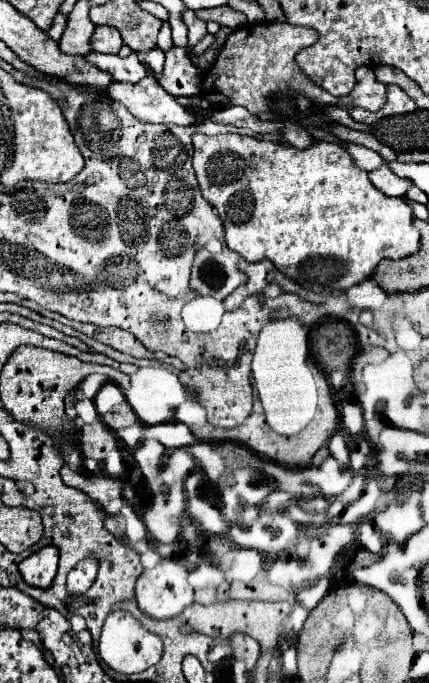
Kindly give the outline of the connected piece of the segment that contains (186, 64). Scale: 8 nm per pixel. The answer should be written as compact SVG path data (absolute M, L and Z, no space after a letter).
M173 46L165 52L165 66L162 74L154 74L164 90L172 96L192 96L200 92L200 70L186 58L184 48Z

